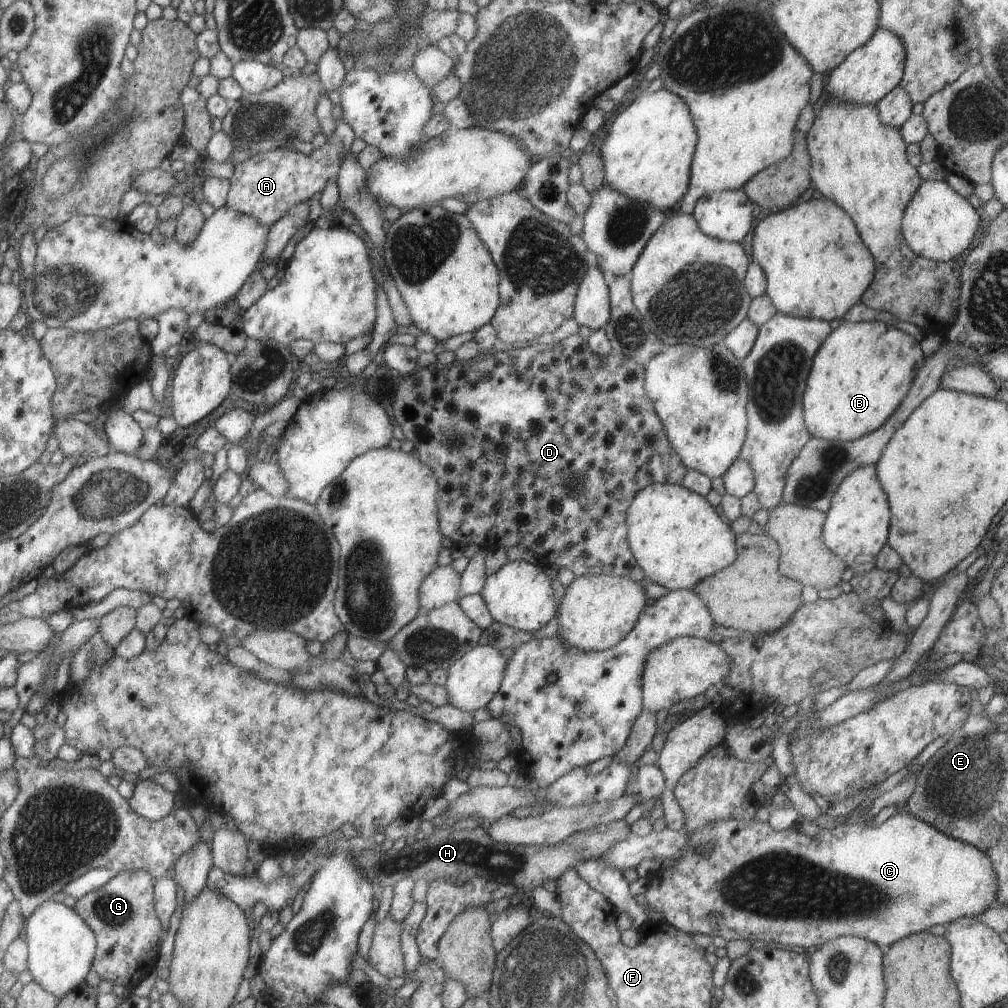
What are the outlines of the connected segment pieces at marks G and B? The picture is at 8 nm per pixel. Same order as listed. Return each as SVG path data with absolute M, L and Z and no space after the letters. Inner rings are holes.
M145 870L118 872L103 886L76 899L72 909L91 928L96 940L92 969L101 979L132 989L155 967L163 932L154 910L153 879Z
M881 321L835 323L813 355L802 398L803 420L811 437L834 441L852 441L885 425L885 420L897 410L907 396L919 368L923 366L923 352L919 341Z

